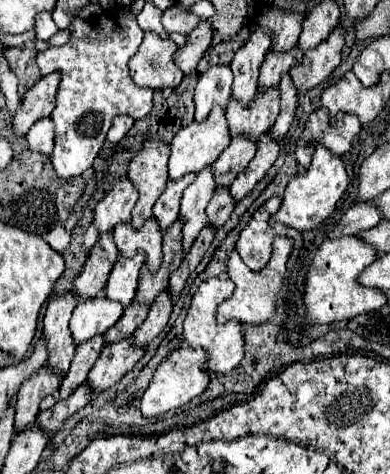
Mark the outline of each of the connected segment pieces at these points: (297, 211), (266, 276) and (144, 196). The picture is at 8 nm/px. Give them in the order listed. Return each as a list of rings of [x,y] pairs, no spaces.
[[[316,145],[312,165],[306,169],[306,173],[290,179],[282,199],[282,209],[274,215],[274,221],[286,227],[292,227],[296,231],[310,231],[320,227],[326,221],[326,217],[330,217],[332,211],[336,209],[336,203],[346,193],[348,183],[350,183],[350,177],[346,173],[342,159],[330,153],[326,147]]]
[[[276,237],[276,241],[274,241],[272,247],[274,247],[274,251],[272,251],[270,265],[266,265],[266,269],[262,269],[258,273],[250,271],[236,251],[230,253],[228,275],[234,281],[236,289],[234,289],[234,295],[230,299],[226,299],[218,307],[216,315],[222,317],[224,323],[228,323],[230,319],[236,319],[236,321],[248,323],[248,325],[262,325],[262,323],[268,323],[272,319],[272,315],[276,313],[276,299],[278,299],[278,291],[282,287],[282,279],[286,275],[286,263],[288,263],[290,253],[294,249],[294,241],[290,237]]]
[[[144,141],[144,147],[130,161],[128,179],[138,191],[138,201],[132,209],[132,227],[138,231],[152,219],[150,209],[158,201],[168,183],[168,155],[170,147],[160,141]]]

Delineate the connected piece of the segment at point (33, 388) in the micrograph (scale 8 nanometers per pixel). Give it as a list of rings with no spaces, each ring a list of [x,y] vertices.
[[[42,367],[34,377],[22,383],[16,395],[16,433],[34,427],[40,413],[38,405],[46,395],[52,395],[62,381],[62,373],[54,373],[50,367]]]

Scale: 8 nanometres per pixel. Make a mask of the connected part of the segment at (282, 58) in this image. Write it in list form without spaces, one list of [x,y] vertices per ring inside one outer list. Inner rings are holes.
[[[294,47],[290,53],[270,51],[266,55],[266,61],[262,63],[258,91],[266,91],[268,87],[278,87],[282,73],[288,73],[292,67],[296,67],[302,61],[302,57],[304,57],[304,53],[298,47]]]

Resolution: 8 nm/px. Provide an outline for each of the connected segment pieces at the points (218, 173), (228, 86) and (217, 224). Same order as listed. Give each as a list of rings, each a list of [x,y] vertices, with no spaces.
[[[238,137],[238,141],[232,141],[212,165],[216,187],[230,187],[236,175],[242,173],[246,165],[252,161],[254,153],[256,153],[256,145],[250,145],[250,141],[246,141],[244,137]]]
[[[210,67],[198,81],[194,91],[194,103],[196,103],[196,121],[206,121],[214,105],[220,105],[222,109],[228,107],[232,95],[232,71],[230,67]]]
[[[216,189],[214,197],[210,199],[210,205],[206,207],[208,223],[210,223],[214,229],[220,229],[220,227],[230,219],[232,209],[234,209],[234,201],[232,201],[228,189]]]

